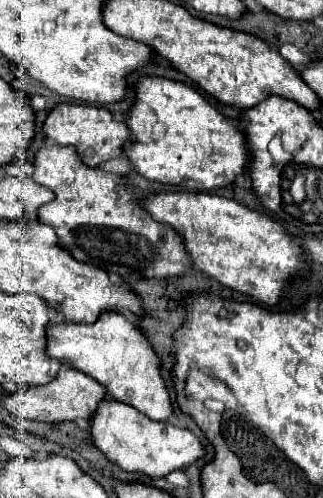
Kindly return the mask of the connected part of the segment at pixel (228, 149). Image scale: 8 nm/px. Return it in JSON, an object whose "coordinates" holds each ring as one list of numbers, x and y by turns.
{"coordinates":[[142,76,134,82,134,94,136,100,126,118,132,140,124,144,124,156,140,176,206,192,232,184,246,170,244,134,214,110,196,88,160,76]]}

